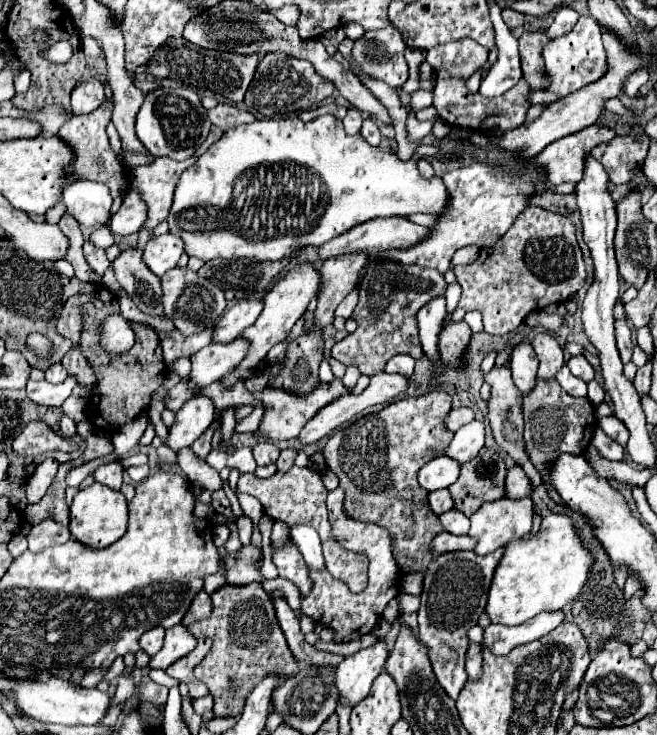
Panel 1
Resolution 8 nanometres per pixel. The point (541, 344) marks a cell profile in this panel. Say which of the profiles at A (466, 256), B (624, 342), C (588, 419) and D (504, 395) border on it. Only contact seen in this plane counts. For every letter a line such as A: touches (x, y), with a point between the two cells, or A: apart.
A: apart
B: apart
C: touches (544, 379)
D: apart

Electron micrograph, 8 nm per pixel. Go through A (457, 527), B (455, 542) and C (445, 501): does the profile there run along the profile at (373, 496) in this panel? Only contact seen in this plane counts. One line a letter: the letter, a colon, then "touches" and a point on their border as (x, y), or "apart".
A: touches (440, 523)
B: touches (431, 542)
C: touches (430, 507)

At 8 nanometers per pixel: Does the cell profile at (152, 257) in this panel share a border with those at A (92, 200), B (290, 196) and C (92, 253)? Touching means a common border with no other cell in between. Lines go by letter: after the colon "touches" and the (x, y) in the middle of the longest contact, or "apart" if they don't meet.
A: apart
B: touches (180, 238)
C: apart

